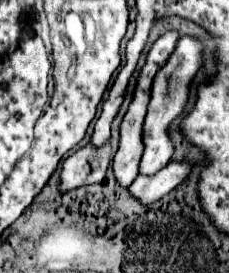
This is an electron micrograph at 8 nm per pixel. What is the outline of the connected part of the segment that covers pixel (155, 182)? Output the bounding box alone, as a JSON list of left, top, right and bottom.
[128,161,190,205]

